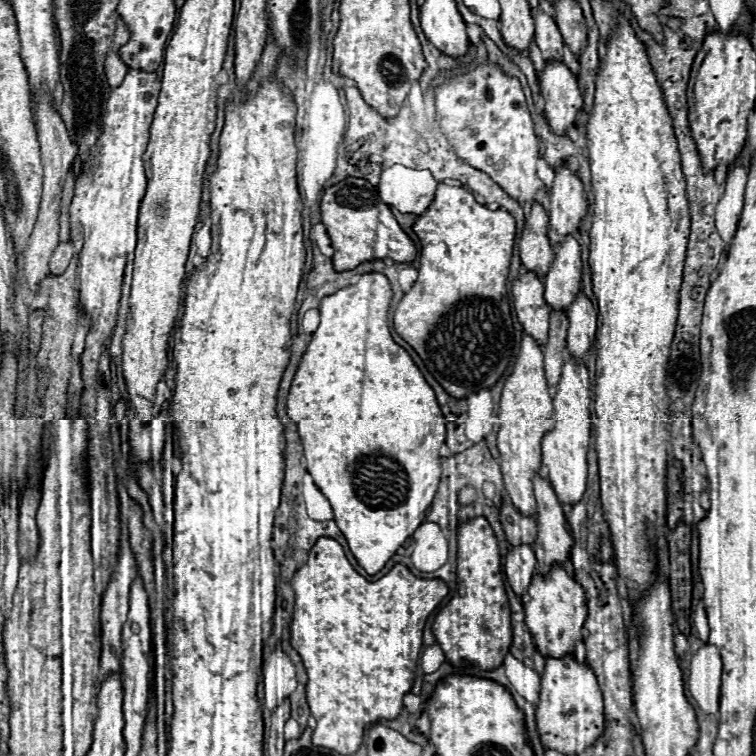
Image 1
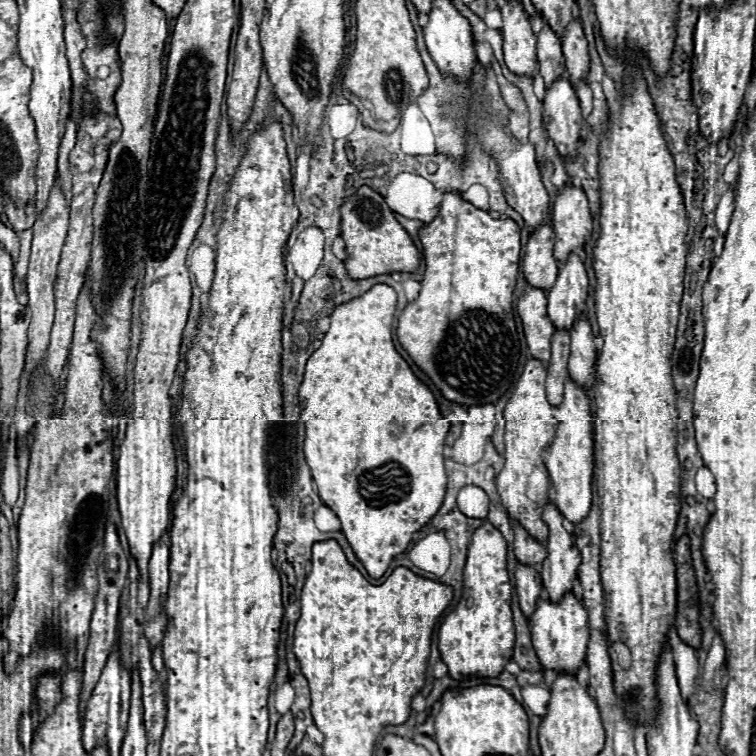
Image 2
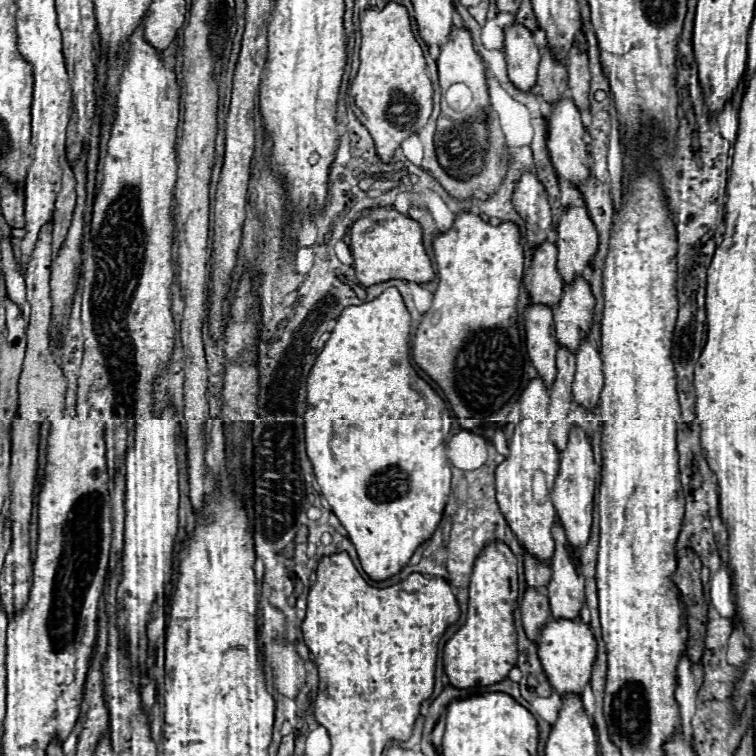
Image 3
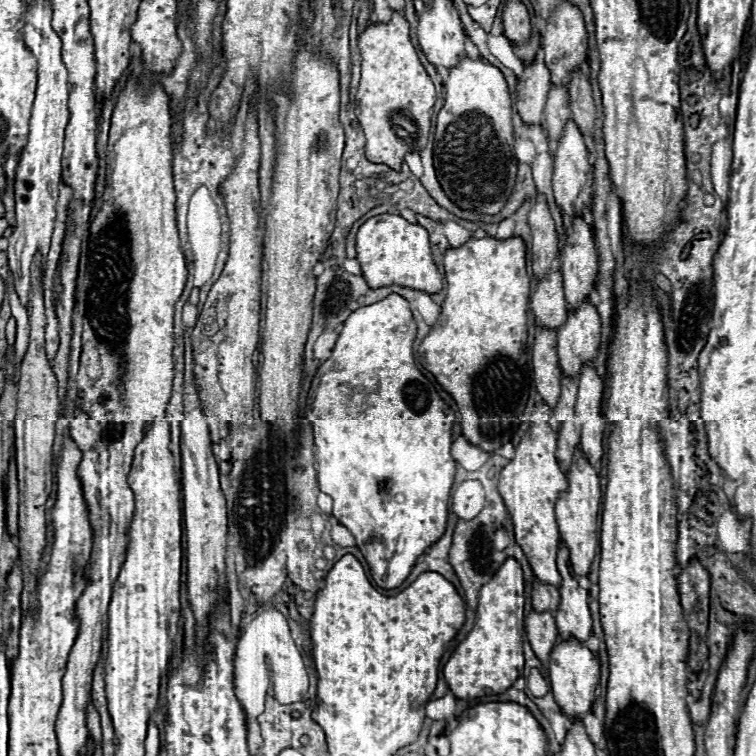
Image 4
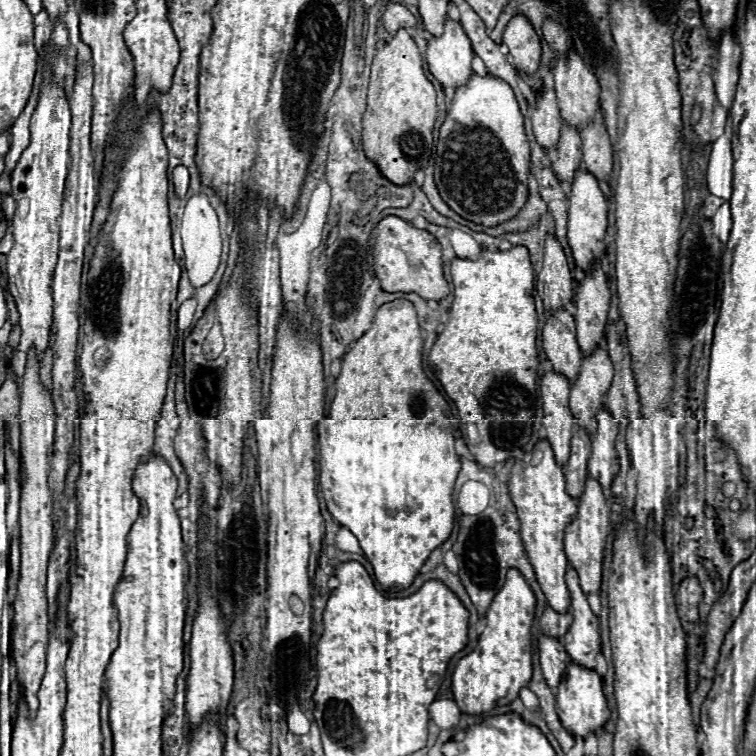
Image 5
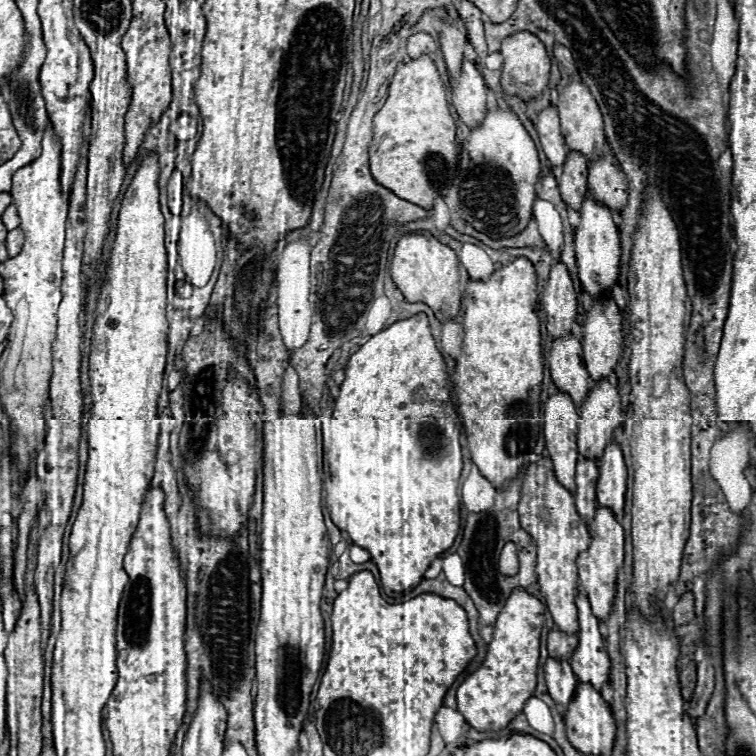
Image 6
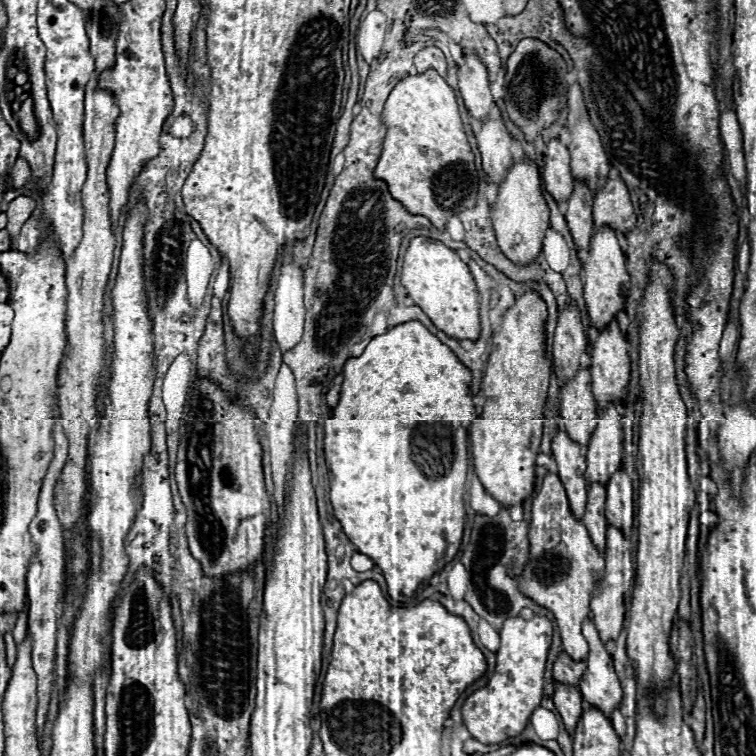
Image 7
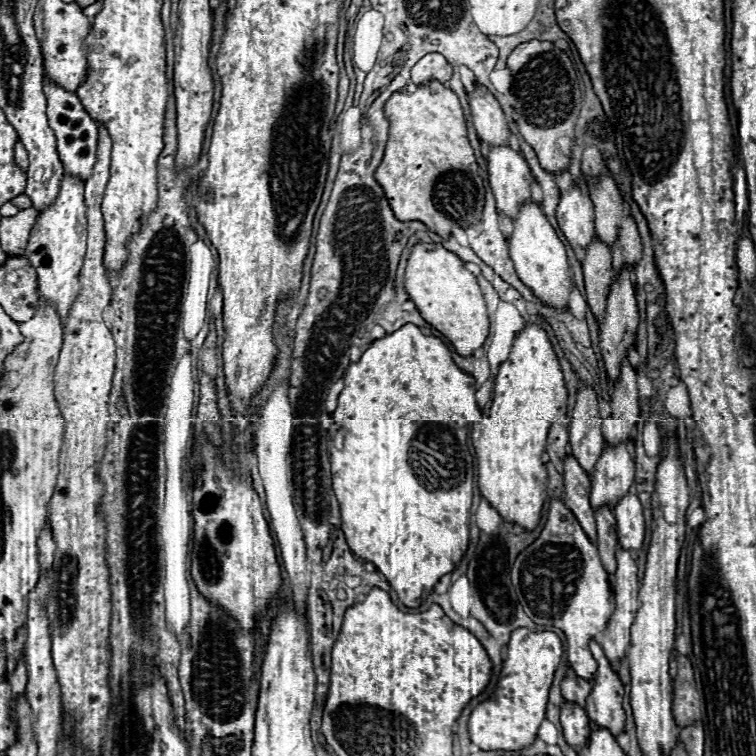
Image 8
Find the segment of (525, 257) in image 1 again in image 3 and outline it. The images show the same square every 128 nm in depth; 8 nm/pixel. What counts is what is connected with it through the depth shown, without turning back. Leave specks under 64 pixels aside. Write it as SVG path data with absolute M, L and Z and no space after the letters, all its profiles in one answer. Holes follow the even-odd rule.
M546 240L534 248L530 268L524 274L524 286L532 302L546 306L558 304L564 280L556 270L556 246L552 242Z

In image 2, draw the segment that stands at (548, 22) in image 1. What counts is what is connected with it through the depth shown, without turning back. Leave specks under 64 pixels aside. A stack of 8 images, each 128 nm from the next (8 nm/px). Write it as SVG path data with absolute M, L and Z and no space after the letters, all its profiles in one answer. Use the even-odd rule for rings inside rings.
M546 22L542 32L538 34L538 64L546 86L550 86L556 78L564 76L566 72L560 38L554 34L554 30Z

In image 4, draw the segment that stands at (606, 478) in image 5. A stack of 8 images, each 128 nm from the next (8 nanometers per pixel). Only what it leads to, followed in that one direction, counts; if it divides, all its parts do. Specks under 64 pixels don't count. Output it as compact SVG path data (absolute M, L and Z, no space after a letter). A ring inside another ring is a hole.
M590 364L582 366L574 412L576 412L576 418L582 422L580 448L592 466L600 464L602 438L606 430L606 420L602 418L602 408L600 408L602 392L604 392L604 386L598 370Z

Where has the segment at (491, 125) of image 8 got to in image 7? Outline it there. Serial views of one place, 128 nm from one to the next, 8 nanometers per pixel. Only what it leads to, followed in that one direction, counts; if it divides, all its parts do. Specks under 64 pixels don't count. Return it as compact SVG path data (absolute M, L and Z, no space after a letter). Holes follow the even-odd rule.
M464 52L464 64L458 66L458 88L466 108L474 118L486 118L492 110L494 98L488 88L486 66L478 60L478 54Z

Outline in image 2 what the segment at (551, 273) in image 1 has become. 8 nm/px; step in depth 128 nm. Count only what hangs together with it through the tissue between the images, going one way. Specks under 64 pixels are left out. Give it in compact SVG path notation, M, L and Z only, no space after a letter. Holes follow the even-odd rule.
M570 254L566 262L560 264L560 270L558 270L558 278L554 282L554 286L548 290L548 316L550 320L554 322L556 328L562 328L562 330L570 330L574 320L584 312L584 302L586 302L586 296L588 296L588 276L586 276L586 268L580 260L578 254Z

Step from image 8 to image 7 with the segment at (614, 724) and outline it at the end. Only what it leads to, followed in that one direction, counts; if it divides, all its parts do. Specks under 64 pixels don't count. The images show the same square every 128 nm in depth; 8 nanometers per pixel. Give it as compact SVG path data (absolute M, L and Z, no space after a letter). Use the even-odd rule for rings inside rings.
M592 618L584 620L582 632L590 650L586 658L586 672L582 674L578 688L588 704L600 708L610 718L622 700L622 688L612 666L612 656L606 652Z

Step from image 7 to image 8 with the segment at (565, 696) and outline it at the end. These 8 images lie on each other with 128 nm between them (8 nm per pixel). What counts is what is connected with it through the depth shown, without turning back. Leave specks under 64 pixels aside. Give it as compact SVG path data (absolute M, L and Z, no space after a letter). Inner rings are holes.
M564 700L560 704L560 722L566 742L570 746L576 746L578 752L586 744L586 738L590 734L590 718L586 716L586 710L574 702Z

